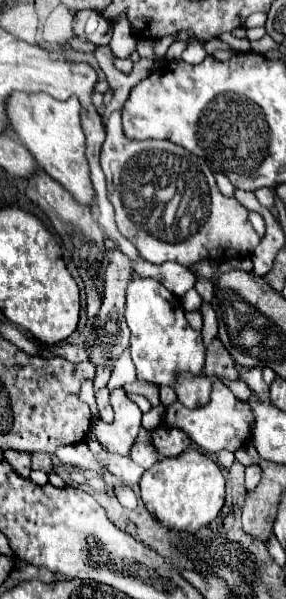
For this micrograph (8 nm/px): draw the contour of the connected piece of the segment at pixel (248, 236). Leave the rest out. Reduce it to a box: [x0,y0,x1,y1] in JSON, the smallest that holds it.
[100,112,260,266]

